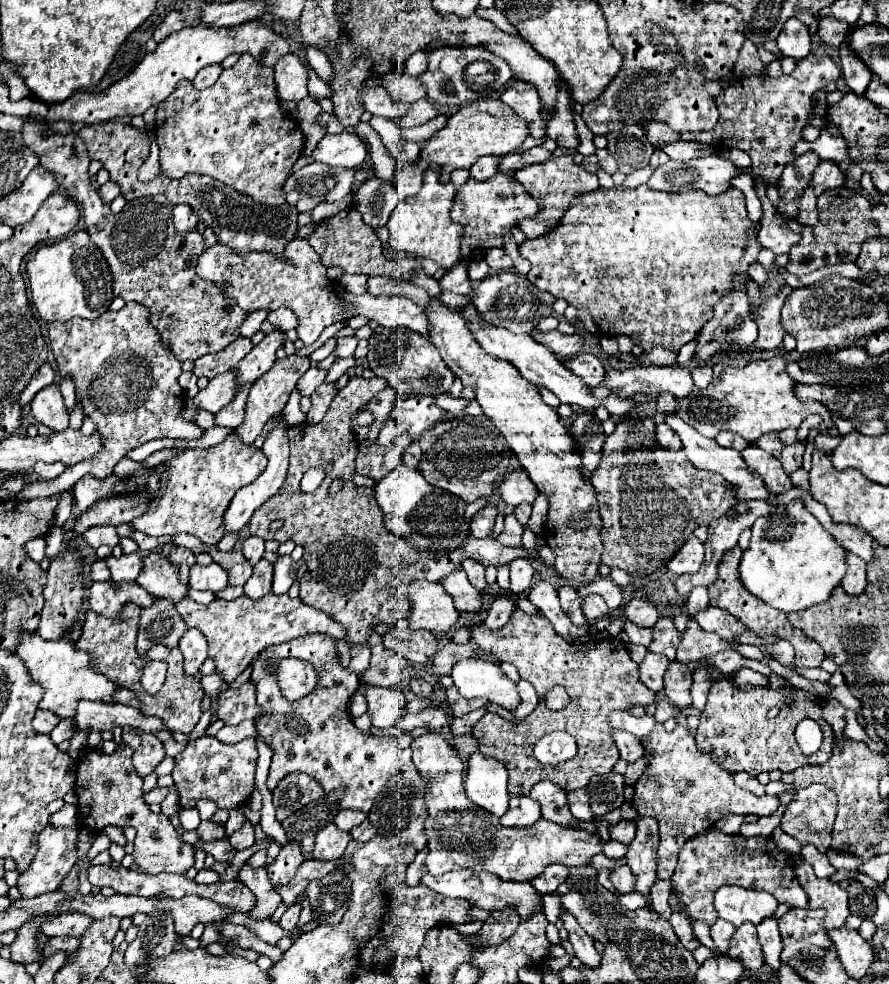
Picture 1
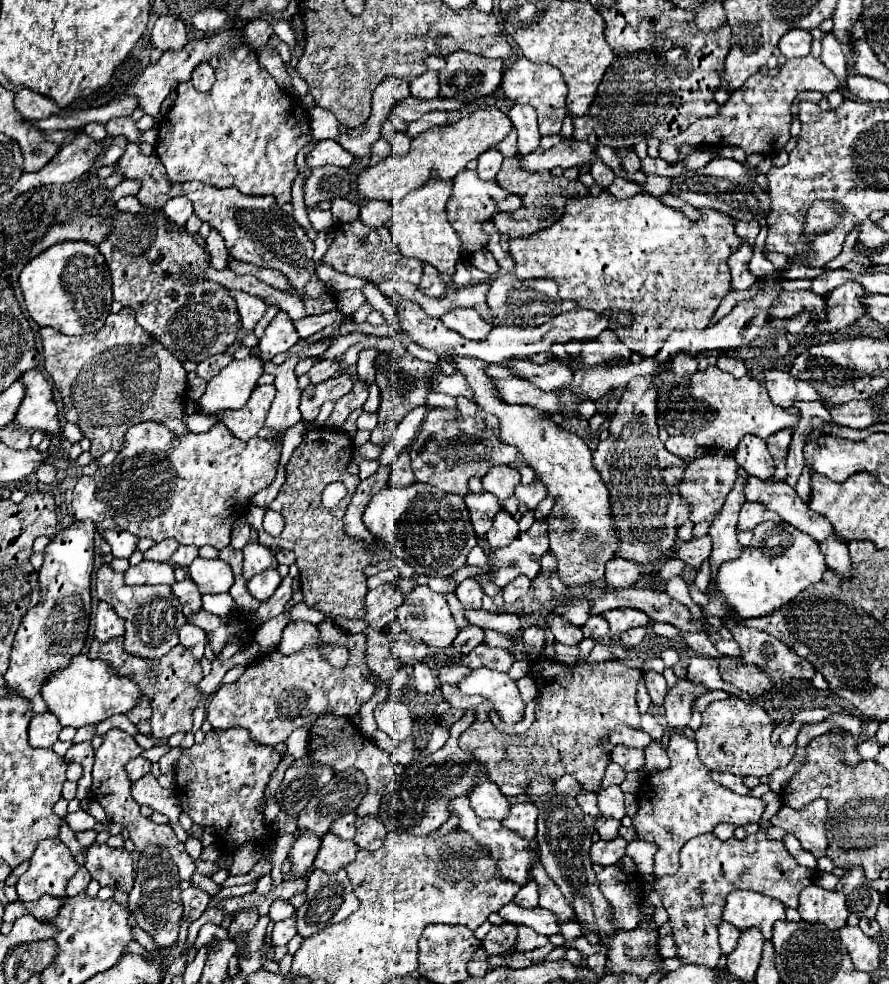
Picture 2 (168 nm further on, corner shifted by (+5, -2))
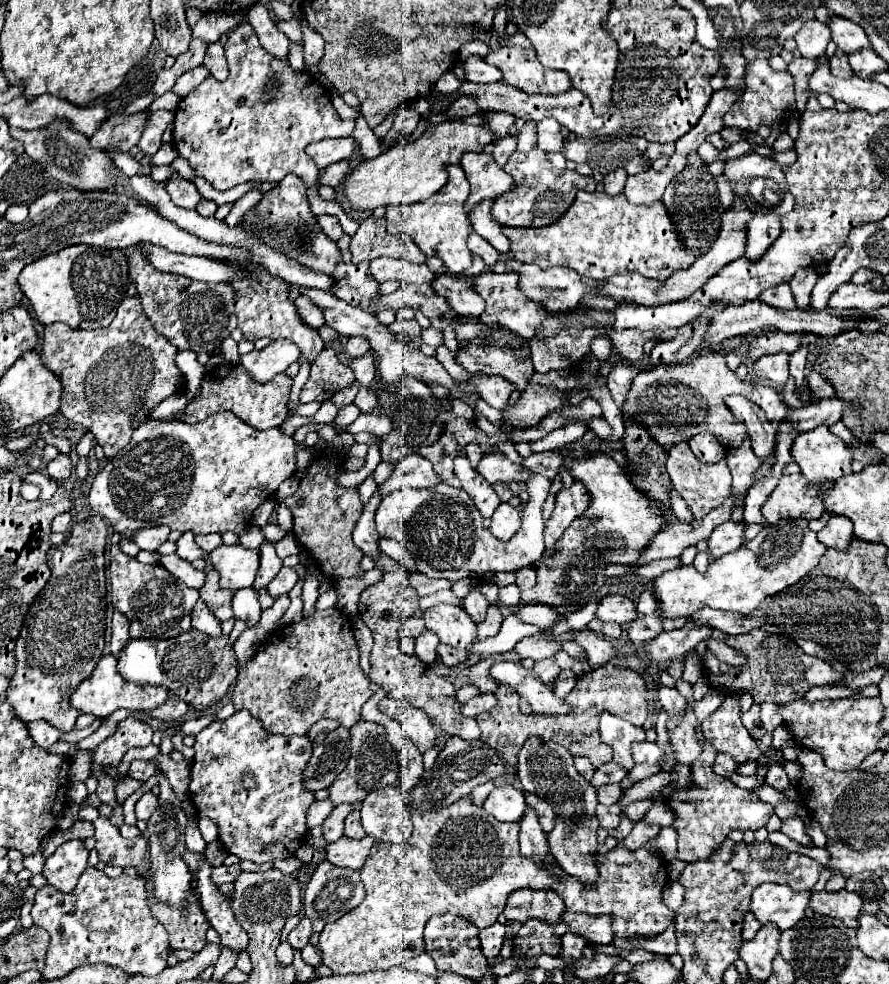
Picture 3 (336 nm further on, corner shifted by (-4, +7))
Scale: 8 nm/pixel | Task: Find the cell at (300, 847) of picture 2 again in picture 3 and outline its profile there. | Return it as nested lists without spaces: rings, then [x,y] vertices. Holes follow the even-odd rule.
[[[343,803],[343,805],[337,805],[335,811],[329,815],[329,819],[323,823],[323,833],[325,833],[325,839],[327,843],[333,843],[337,839],[343,837],[343,823],[345,823],[345,817],[357,809],[355,803]]]

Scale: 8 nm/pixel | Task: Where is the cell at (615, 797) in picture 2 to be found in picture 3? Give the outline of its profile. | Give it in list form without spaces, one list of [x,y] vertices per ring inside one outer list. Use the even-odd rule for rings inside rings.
[[[643,799],[643,801],[631,803],[631,805],[627,807],[625,815],[627,815],[633,823],[639,823],[639,821],[645,817],[645,813],[651,809],[651,805],[653,805],[653,799]]]

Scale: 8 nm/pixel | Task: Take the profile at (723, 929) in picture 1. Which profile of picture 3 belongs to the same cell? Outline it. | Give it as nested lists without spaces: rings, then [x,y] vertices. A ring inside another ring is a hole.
[[[747,913],[745,915],[745,921],[743,921],[743,941],[753,939],[759,929],[761,929],[761,923],[755,919],[753,913]]]

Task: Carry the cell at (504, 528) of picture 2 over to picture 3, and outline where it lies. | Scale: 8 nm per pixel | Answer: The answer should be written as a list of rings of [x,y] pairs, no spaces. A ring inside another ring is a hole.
[[[501,503],[497,507],[497,511],[493,513],[493,517],[491,517],[489,531],[493,533],[493,537],[497,537],[501,541],[507,541],[517,533],[519,527],[521,527],[519,509],[509,505],[509,503]]]

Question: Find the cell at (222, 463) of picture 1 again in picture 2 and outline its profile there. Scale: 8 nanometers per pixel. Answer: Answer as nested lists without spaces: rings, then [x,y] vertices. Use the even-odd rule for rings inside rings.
[[[140,422],[136,424],[134,428],[130,428],[126,432],[126,448],[116,456],[116,460],[104,468],[100,468],[94,476],[82,476],[76,486],[74,486],[74,494],[72,494],[72,508],[74,508],[74,518],[76,520],[92,520],[98,524],[98,530],[104,532],[104,530],[126,530],[126,532],[132,532],[134,536],[142,538],[152,538],[154,542],[162,542],[166,536],[168,538],[174,538],[178,544],[192,544],[192,546],[204,546],[204,544],[210,544],[214,546],[216,550],[222,550],[230,544],[230,530],[232,530],[232,524],[238,520],[238,510],[246,508],[248,506],[248,500],[262,488],[266,488],[274,476],[276,476],[276,466],[278,466],[278,460],[280,460],[280,446],[274,446],[272,442],[268,440],[262,440],[262,438],[252,438],[248,442],[242,442],[238,438],[232,436],[232,432],[226,428],[224,422],[218,422],[216,426],[212,426],[206,434],[188,434],[188,436],[172,436],[172,432],[164,426],[164,424],[158,424],[158,422]]]

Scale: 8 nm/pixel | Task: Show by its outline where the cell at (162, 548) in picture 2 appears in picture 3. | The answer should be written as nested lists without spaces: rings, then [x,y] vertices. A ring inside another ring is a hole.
[[[185,533],[179,541],[177,541],[177,553],[187,559],[187,561],[195,561],[195,559],[209,559],[209,551],[203,551],[197,543],[195,543],[195,535],[193,533]]]

